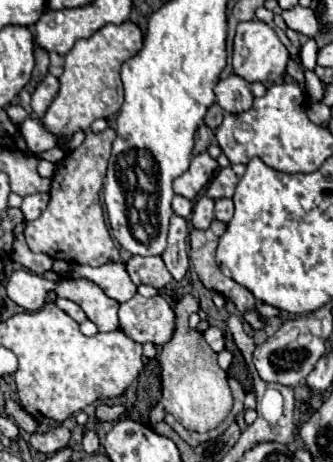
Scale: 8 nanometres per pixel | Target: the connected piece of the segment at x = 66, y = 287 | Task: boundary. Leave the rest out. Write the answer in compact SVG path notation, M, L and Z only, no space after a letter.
M60 279L52 283L52 291L58 297L66 297L82 307L98 331L116 331L118 323L118 301L110 299L96 283L88 279Z

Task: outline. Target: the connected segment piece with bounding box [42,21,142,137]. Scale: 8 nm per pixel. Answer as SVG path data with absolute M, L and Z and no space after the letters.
M124 21L120 25L106 25L92 37L76 41L76 45L66 53L64 73L60 77L60 91L46 115L42 117L46 129L70 137L76 131L88 131L92 121L100 117L106 119L118 113L124 101L120 67L128 57L138 53L140 47L142 31L132 21Z

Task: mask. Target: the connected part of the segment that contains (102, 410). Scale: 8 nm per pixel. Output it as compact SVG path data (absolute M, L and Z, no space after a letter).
M114 403L114 405L98 405L96 407L96 417L101 422L109 422L122 418L126 413L126 407L122 403Z

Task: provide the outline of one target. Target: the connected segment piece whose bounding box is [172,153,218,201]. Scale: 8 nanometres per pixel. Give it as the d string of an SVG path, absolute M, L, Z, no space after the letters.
M208 153L194 155L190 169L184 175L180 175L178 179L174 179L174 185L172 185L174 193L194 201L198 197L198 193L202 191L202 187L210 181L210 177L214 175L216 169L218 169L218 163Z

